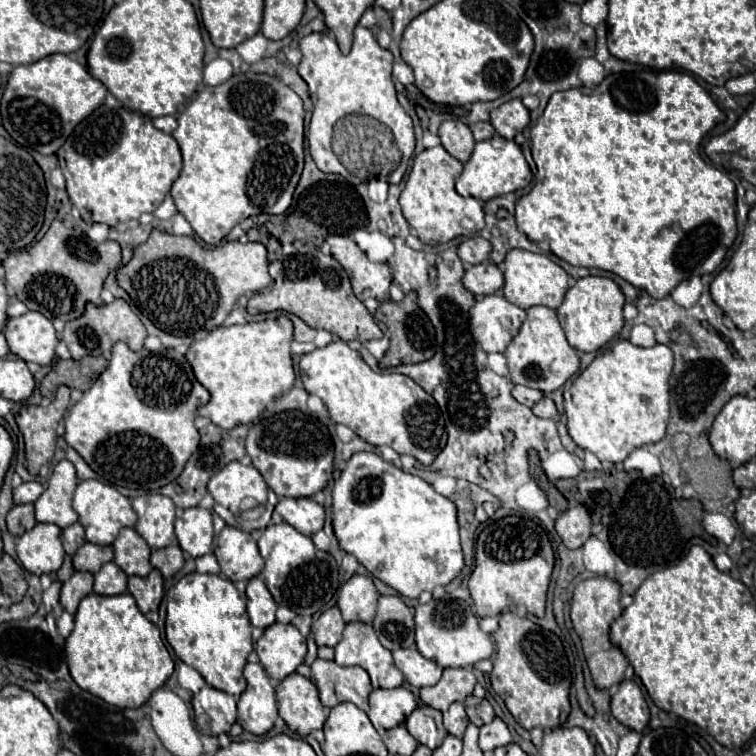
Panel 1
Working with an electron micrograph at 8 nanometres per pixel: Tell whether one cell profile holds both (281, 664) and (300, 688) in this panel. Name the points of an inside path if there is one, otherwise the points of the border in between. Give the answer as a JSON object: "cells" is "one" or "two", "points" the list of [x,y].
{"cells":"two","points":[[276,683],[281,682],[283,679],[285,679],[285,677],[291,675],[291,673],[296,673]]}

